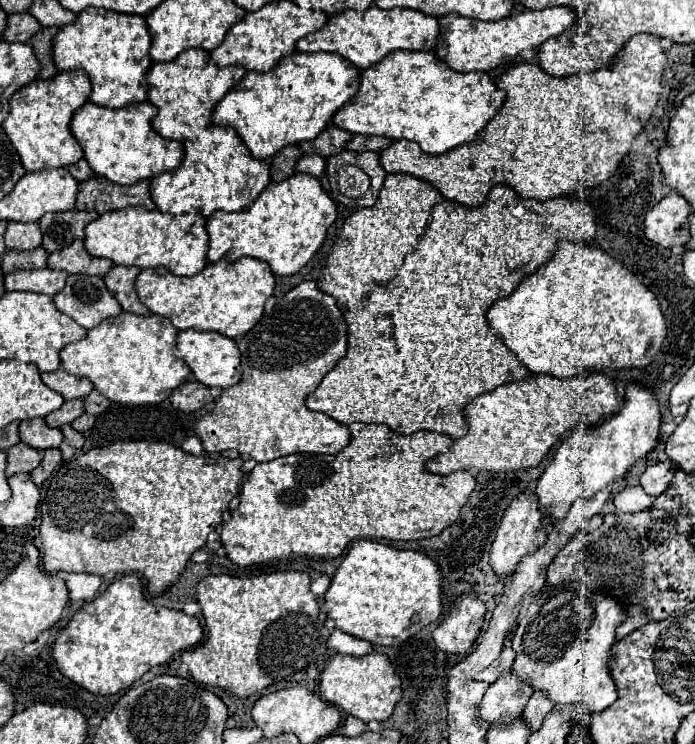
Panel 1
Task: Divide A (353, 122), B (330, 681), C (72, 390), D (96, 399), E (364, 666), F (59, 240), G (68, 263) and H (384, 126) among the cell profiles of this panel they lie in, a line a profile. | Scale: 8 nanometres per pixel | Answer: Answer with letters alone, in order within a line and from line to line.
A H
B E
C
D
F
G

